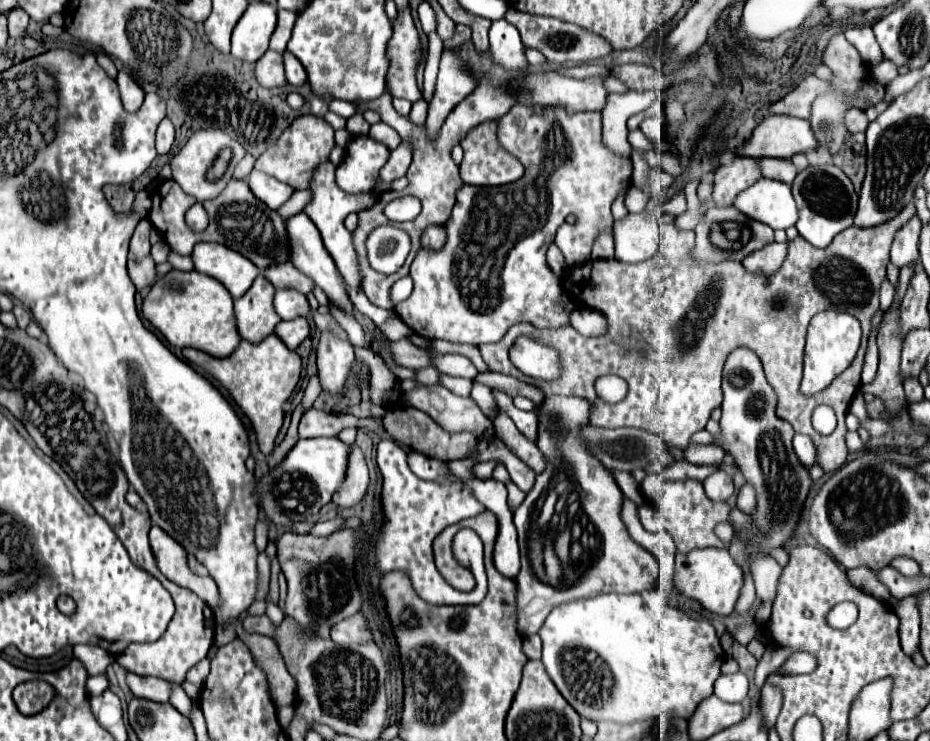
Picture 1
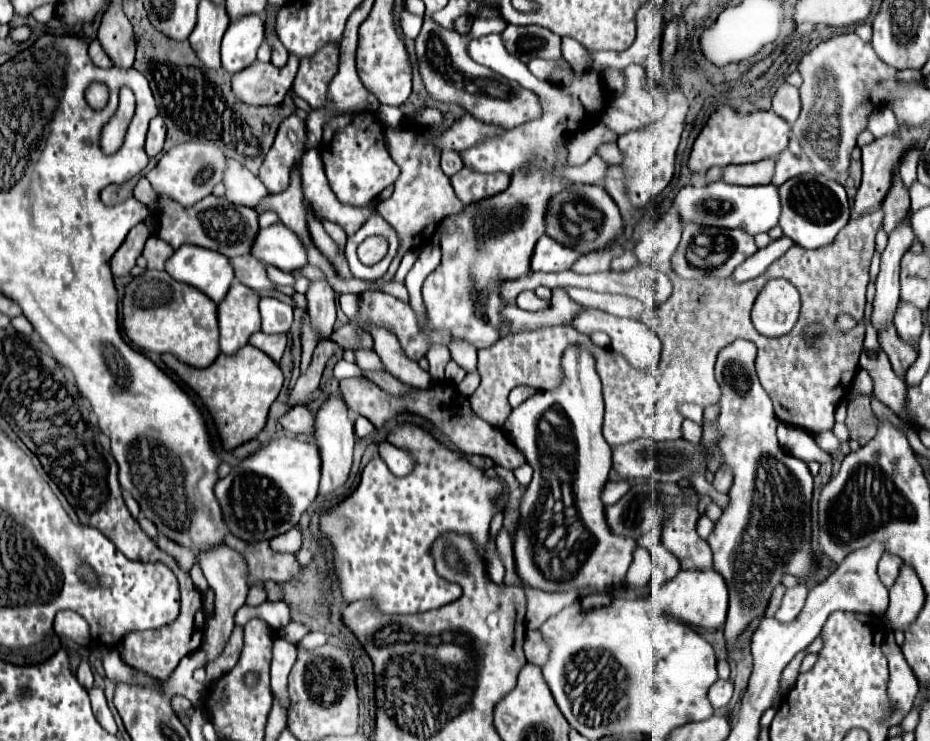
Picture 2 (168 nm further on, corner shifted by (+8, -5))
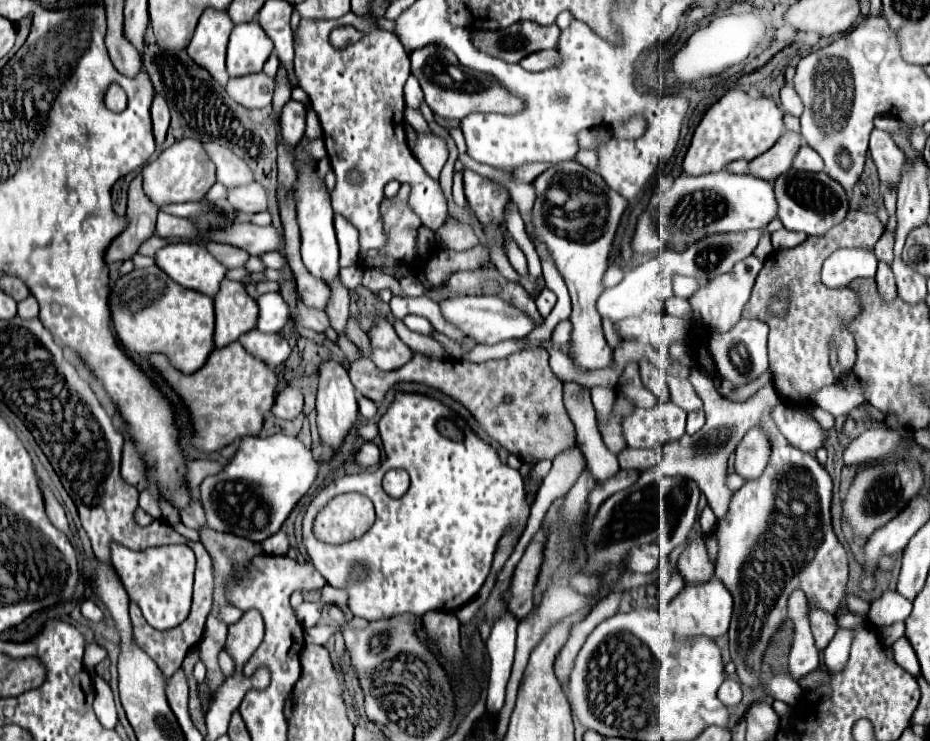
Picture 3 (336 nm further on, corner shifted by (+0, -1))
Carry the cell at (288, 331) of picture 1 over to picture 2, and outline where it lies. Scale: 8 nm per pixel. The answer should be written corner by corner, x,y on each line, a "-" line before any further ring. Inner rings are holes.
261,331
253,333
249,337
249,345
261,349
263,353
267,353
275,363
279,363
285,347
287,347
287,335
265,335

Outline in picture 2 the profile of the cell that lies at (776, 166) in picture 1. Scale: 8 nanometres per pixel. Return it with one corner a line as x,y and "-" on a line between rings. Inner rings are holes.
785,149
779,157
777,157
777,165
775,165
775,175
773,175
773,185
781,185
785,183
787,179
795,177
795,175
803,175
811,169
811,163
809,159
803,159
803,157
797,157
793,155
789,149

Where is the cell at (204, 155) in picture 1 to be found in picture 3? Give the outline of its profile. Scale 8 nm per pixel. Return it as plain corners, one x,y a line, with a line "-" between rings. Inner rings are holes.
181,139
167,147
153,163
143,167
143,189
159,207
165,203
201,201
215,183
215,163
211,163
203,145
195,139

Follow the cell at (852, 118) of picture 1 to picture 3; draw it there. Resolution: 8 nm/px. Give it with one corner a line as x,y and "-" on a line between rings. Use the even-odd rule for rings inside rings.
881,129
871,133
869,151
871,151
871,157
873,157
875,165
877,165
881,187
883,189
897,189
903,167
907,163
905,153
893,143
891,135
881,131

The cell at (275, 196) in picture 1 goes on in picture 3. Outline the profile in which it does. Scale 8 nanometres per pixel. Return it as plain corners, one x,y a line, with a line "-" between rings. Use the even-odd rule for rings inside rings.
205,143
205,149
211,161
217,165
217,181
227,189
243,187
255,181
251,175
251,167
247,167
247,163
243,163
243,159
239,159
231,149
215,143

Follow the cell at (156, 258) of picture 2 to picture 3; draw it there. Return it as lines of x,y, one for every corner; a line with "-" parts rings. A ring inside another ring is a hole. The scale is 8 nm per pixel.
153,235
153,237
149,237
149,239
139,247
139,253
141,253
141,255
155,257
155,253
157,253
161,247
165,247
167,243
171,243
171,241
169,241
169,239
161,239
161,237

